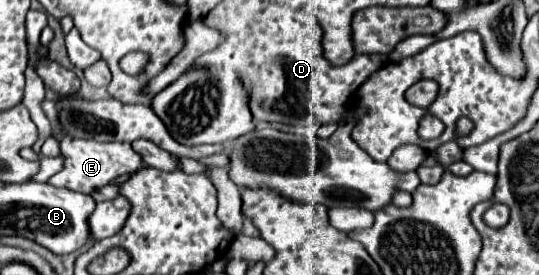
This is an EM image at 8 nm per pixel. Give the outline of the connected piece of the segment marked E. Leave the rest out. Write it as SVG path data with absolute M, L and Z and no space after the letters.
M55 130L53 136L61 142L61 154L65 156L65 168L59 174L49 178L51 186L61 186L61 188L69 188L75 192L83 192L83 194L93 194L95 190L107 186L115 178L131 174L143 166L141 156L127 142L81 140L81 138L63 136L59 130Z

